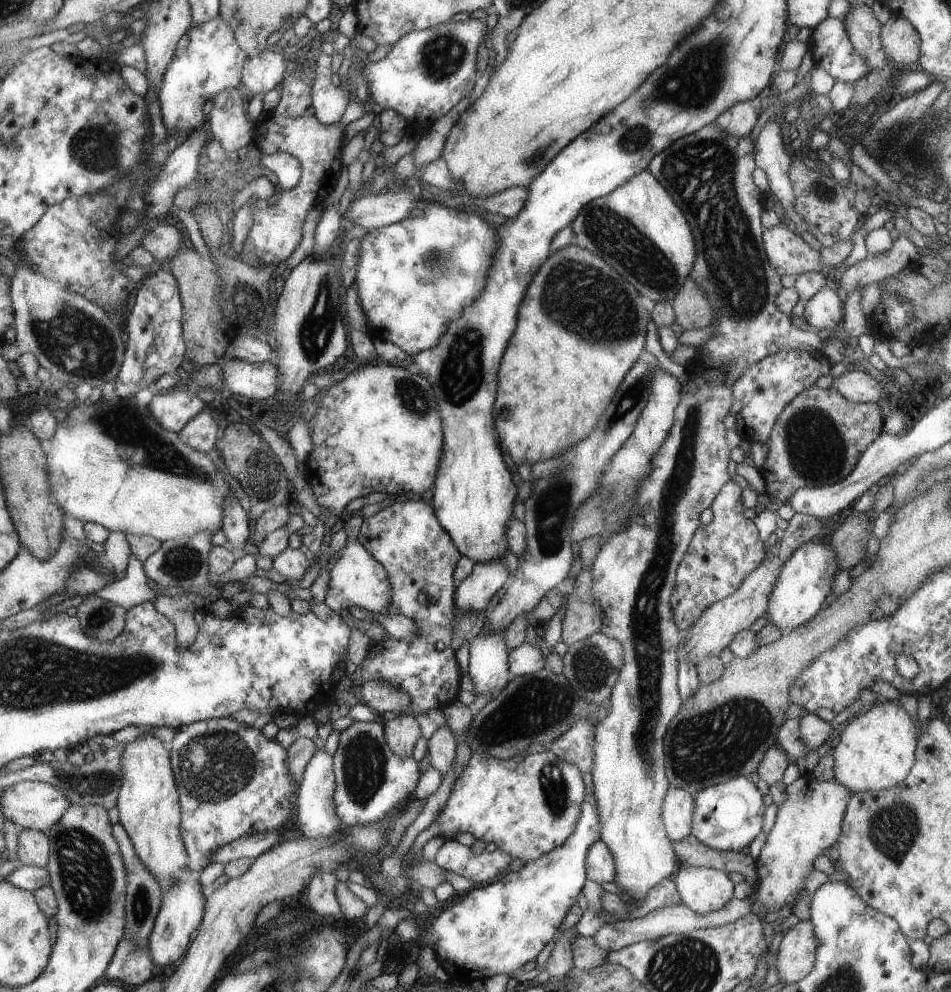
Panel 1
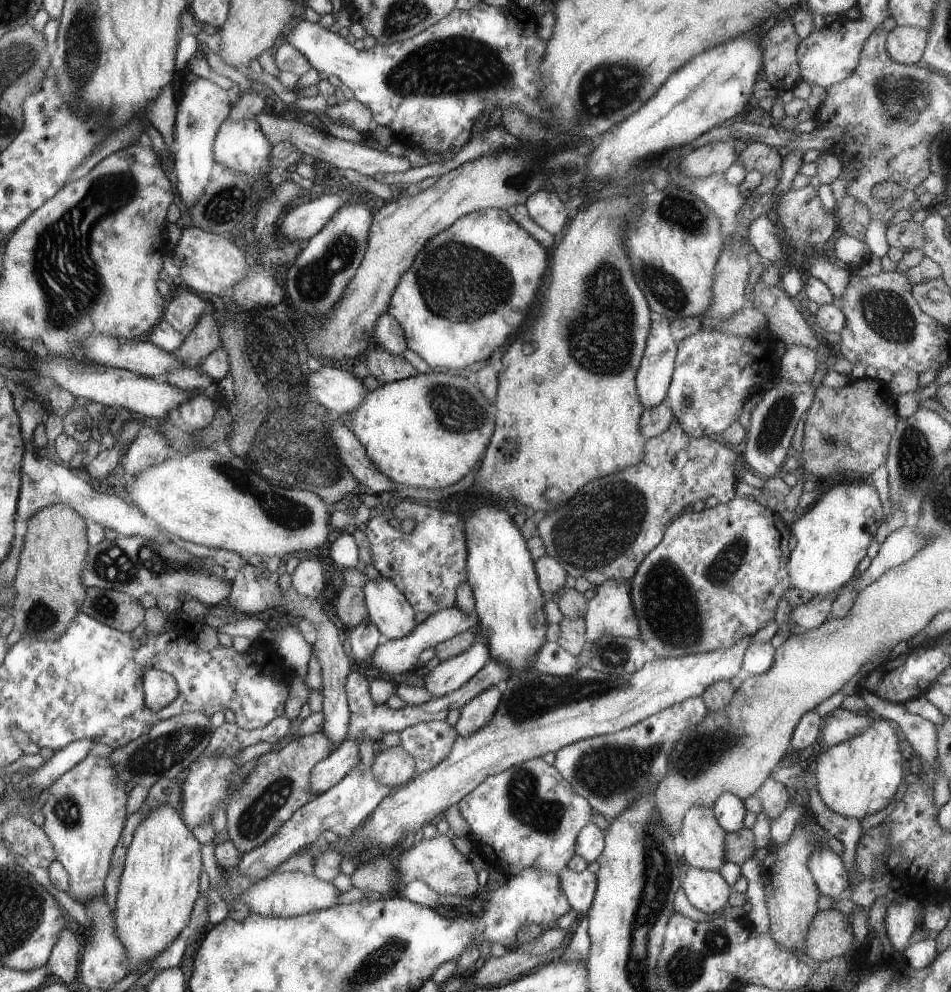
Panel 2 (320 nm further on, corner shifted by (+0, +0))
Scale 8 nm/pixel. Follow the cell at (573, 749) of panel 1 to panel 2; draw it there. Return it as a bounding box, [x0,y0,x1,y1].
[553,696,709,821]

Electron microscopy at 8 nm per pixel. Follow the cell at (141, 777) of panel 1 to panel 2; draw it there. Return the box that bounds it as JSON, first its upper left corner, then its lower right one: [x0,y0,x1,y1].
[114,803,203,971]

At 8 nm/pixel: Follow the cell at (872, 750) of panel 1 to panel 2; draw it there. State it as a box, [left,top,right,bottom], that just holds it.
[814,717,906,821]

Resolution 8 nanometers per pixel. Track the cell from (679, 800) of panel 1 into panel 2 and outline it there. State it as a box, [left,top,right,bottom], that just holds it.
[679,807,728,873]

